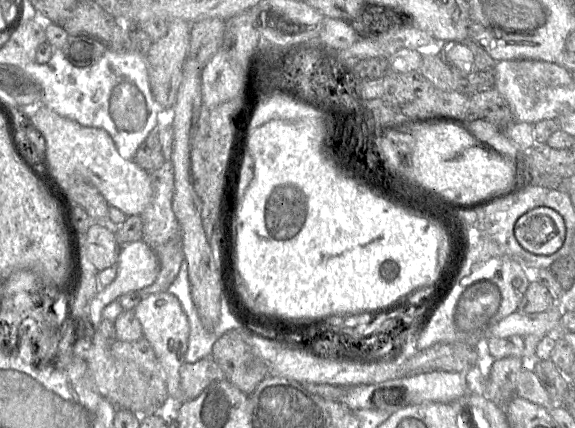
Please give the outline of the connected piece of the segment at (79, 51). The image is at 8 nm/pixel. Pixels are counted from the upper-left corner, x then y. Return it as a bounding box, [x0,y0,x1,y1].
[62,36,107,68]

